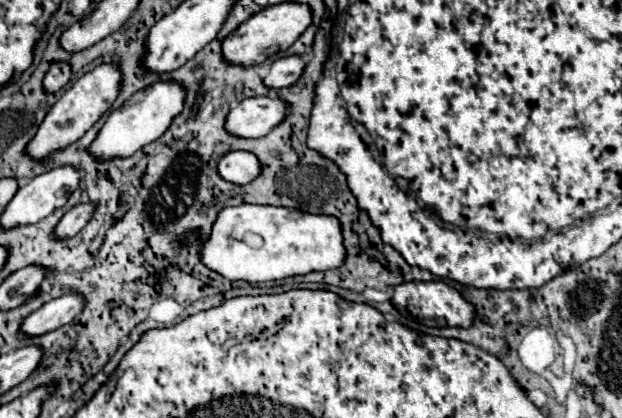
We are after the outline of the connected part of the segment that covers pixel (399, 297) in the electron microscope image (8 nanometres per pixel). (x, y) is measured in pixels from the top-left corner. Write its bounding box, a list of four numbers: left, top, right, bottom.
[392,282,476,328]

